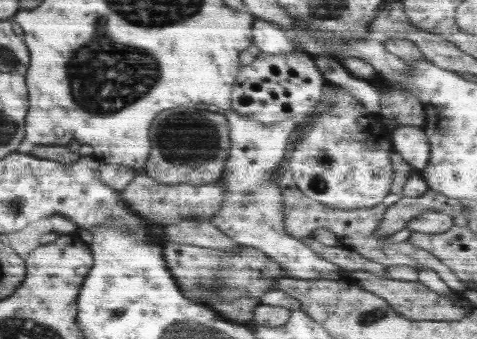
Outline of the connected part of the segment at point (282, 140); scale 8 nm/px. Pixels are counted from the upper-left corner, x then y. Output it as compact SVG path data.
M231 109L224 114L228 121L231 147L220 180L224 184L222 205L210 219L211 224L240 246L251 247L278 262L285 278L339 281L344 270L320 257L300 239L288 235L285 226L284 200L278 189L281 176L276 170L286 158L286 150L300 116L274 124L260 124Z

